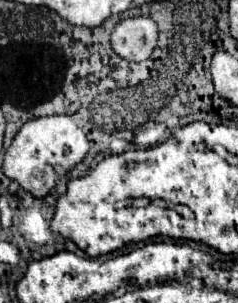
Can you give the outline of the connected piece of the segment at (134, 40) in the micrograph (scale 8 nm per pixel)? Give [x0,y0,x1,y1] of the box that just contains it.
[111,16,159,62]

